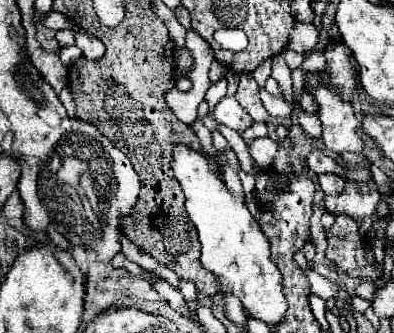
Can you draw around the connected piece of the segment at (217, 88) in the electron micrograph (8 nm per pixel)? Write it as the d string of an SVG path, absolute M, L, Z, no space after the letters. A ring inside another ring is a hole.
M223 76L223 78L219 78L217 82L213 82L211 88L207 90L205 100L209 102L209 108L213 108L213 106L217 104L217 100L221 100L221 98L225 96L225 92L227 92L227 78Z

